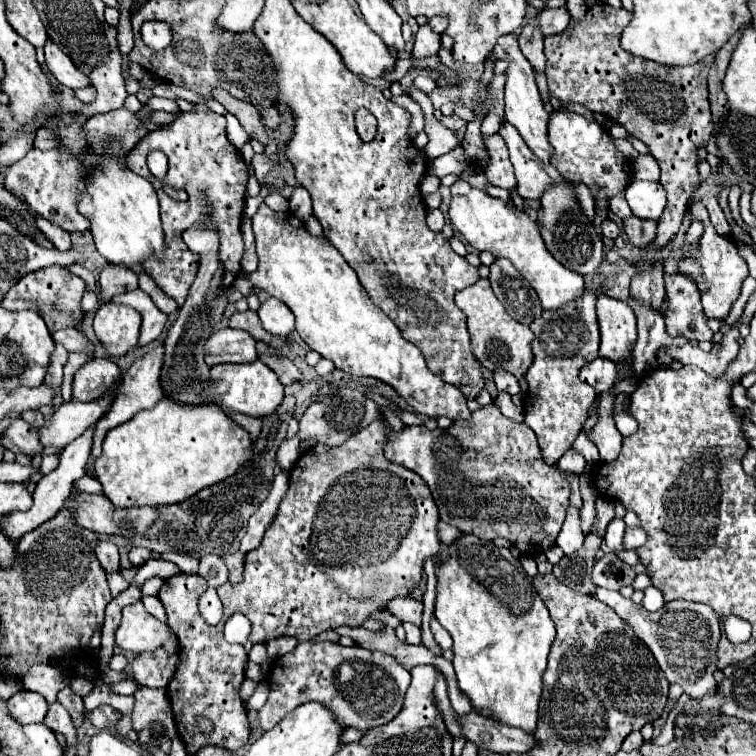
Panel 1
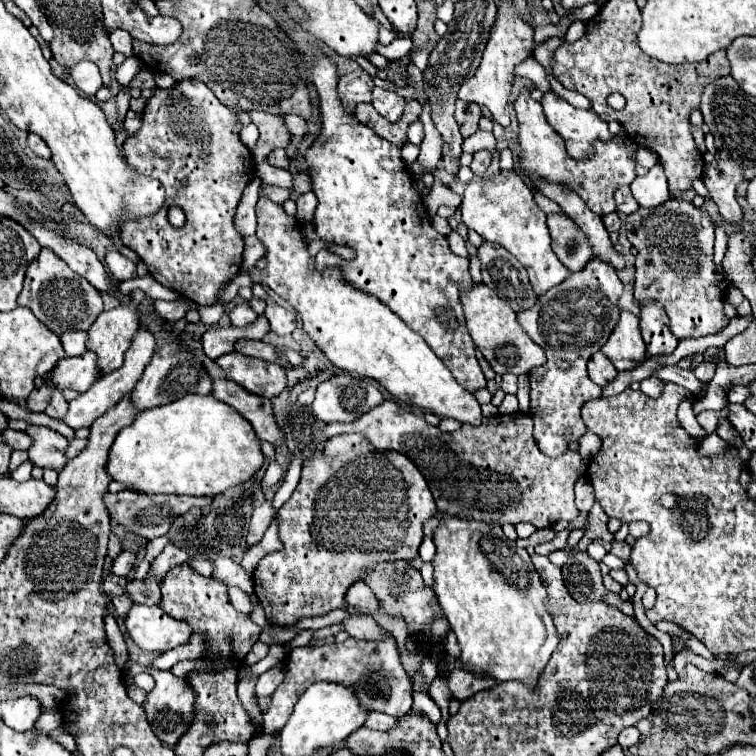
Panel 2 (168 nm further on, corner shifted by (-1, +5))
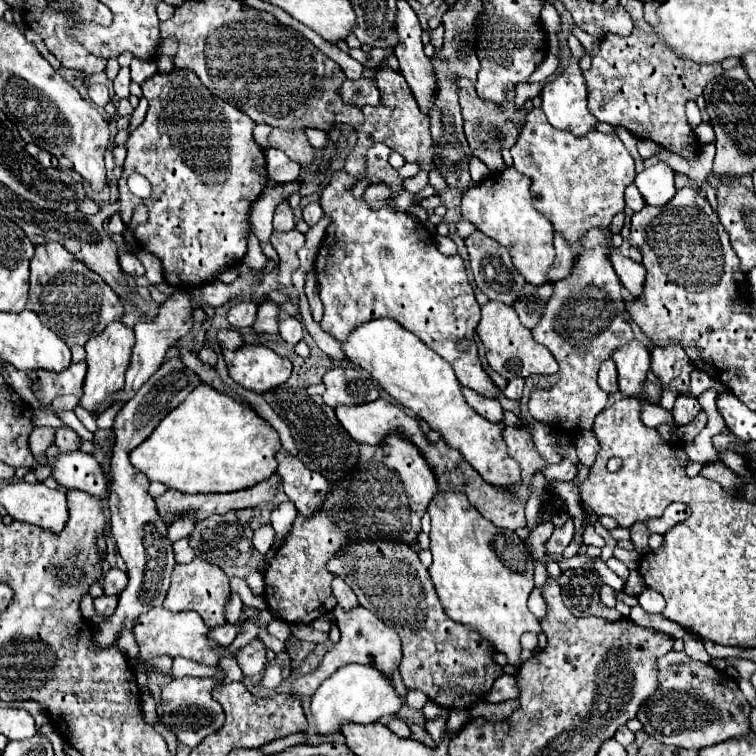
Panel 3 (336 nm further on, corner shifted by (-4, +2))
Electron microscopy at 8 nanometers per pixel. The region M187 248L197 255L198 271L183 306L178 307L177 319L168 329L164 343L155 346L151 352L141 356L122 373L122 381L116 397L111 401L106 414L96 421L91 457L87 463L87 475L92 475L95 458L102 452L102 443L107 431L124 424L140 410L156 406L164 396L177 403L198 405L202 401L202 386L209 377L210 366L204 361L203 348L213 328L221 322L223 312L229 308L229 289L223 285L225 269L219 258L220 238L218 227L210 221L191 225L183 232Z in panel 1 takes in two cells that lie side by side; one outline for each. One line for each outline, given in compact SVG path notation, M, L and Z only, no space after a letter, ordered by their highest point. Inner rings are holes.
M210 221L191 225L183 232L187 248L197 255L198 271L183 306L178 307L177 319L172 322L164 341L164 364L160 371L160 387L164 395L177 403L198 405L202 401L202 386L209 377L210 366L204 361L203 348L213 328L221 322L223 312L229 308L229 289L223 285L225 269L219 258L218 227Z
M164 343L155 346L151 352L135 360L131 364L131 368L122 373L122 381L117 389L115 399L111 401L106 414L102 415L102 419L96 421L91 457L87 463L87 475L92 475L94 460L101 455L102 443L105 435L107 435L107 431L119 426L119 424L124 424L124 422L133 418L140 410L150 409L156 406L164 398L164 392L160 387L160 371L163 369L163 364Z

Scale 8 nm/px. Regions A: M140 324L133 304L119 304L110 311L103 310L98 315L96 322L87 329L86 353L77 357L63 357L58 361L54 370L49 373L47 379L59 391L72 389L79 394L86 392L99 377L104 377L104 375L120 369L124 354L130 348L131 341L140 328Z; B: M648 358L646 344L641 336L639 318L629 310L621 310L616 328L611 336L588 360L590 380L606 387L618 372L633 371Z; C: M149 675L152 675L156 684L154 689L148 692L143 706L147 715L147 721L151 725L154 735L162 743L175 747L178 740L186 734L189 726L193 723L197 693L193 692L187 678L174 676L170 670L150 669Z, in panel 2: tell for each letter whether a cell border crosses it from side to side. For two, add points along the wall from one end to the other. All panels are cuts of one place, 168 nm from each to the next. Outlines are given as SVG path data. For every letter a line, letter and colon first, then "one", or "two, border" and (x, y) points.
A: two, border (86, 350), (96, 355), (96, 364), (101, 376)
B: two, border (601, 349), (601, 352), (618, 371)
C: one

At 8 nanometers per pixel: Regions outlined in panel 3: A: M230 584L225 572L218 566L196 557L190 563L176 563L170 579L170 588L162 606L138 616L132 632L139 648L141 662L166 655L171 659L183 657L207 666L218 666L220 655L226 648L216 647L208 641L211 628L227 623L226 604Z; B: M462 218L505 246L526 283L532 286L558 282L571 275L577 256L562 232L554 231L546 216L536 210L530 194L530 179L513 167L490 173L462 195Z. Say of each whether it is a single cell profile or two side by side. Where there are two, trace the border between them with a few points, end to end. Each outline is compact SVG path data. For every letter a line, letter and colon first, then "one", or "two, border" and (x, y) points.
A: two, border (161, 607), (174, 612), (192, 610), (200, 616), (208, 629)
B: two, border (554, 231), (552, 244), (555, 255), (553, 263), (547, 272), (550, 282)

